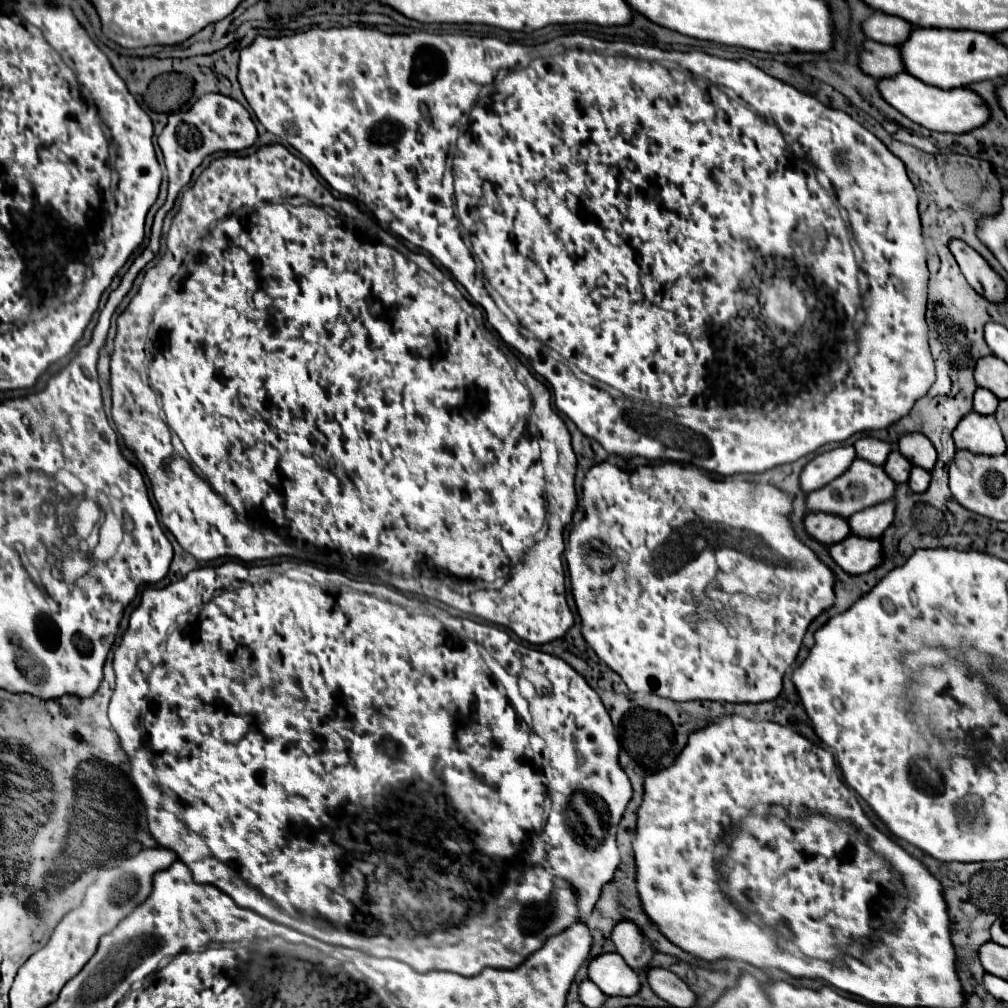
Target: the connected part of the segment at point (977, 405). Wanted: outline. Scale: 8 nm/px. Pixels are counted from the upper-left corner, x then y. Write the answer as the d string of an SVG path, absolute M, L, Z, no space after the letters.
M978 388L976 394L974 394L974 412L984 414L984 416L994 414L996 408L998 408L998 402L1000 402L1000 400L998 400L990 390Z

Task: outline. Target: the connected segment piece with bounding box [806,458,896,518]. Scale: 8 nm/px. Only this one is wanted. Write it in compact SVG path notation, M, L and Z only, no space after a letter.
M856 458L852 462L852 466L840 478L832 480L830 484L826 484L820 490L810 492L808 500L806 500L806 508L808 510L824 510L830 514L840 514L844 518L850 518L854 512L860 512L864 508L870 508L874 504L880 504L880 502L892 498L894 490L896 490L896 482L892 482L892 478L884 472L882 466L876 466L862 458Z

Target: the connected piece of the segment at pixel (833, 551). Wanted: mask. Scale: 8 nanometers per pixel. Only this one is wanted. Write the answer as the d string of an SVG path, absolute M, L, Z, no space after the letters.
M856 534L830 546L830 556L848 574L864 574L884 562L880 538L862 538Z

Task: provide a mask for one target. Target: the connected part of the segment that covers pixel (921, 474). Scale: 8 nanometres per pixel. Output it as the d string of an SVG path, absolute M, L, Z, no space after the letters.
M914 466L908 484L910 484L912 492L924 492L928 488L928 484L930 484L930 472L920 468L920 466Z

